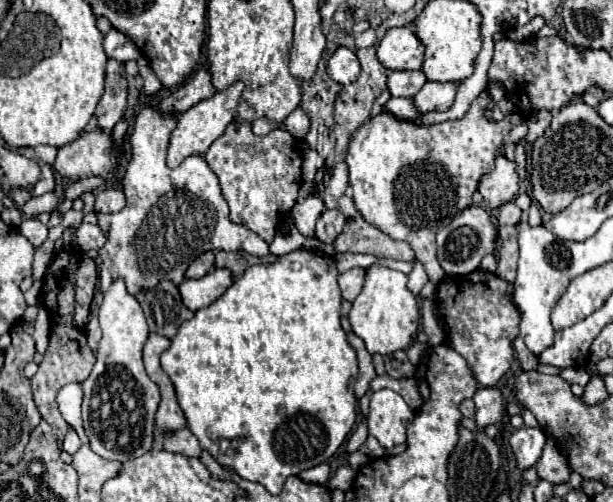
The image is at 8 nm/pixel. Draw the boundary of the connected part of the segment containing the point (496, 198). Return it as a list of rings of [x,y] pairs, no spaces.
[[[499,156],[495,162],[495,170],[481,180],[479,192],[485,196],[485,208],[497,212],[497,206],[511,202],[519,192],[519,174],[517,162]]]

